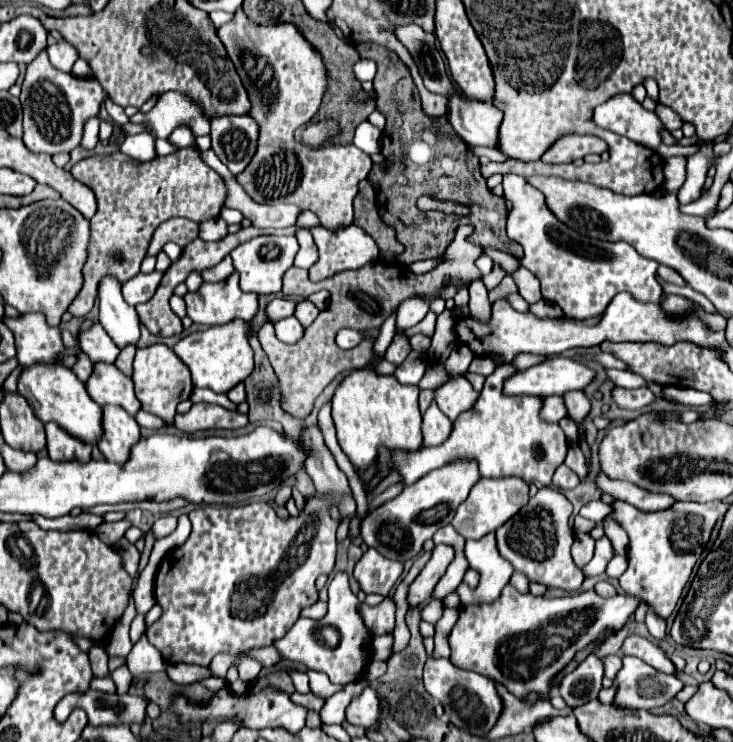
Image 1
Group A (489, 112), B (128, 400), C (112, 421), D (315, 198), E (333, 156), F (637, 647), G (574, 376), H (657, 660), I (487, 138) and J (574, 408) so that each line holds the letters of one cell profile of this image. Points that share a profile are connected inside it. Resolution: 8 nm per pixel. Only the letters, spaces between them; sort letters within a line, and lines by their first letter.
A I
B
C
D E
F H
G
J

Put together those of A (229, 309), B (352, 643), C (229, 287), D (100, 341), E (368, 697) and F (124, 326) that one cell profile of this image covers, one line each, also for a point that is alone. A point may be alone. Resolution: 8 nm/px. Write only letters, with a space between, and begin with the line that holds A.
A C
B
D
E
F

